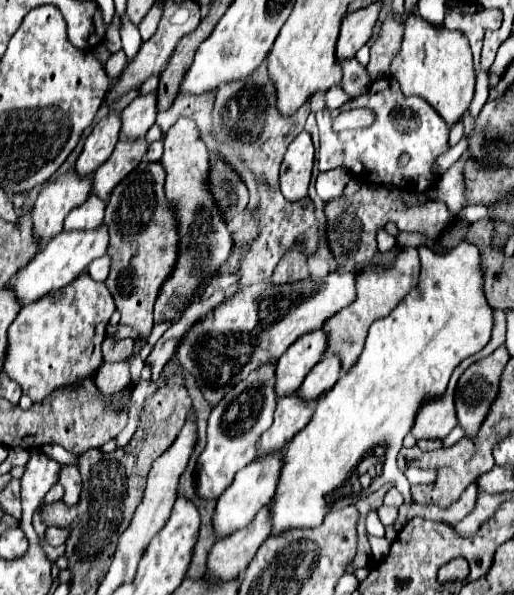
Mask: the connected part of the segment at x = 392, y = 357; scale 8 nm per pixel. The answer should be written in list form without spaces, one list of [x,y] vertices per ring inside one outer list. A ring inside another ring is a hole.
[[[465,241],[465,243],[459,243],[457,249],[451,249],[447,255],[437,255],[437,253],[433,253],[433,251],[431,251],[429,247],[425,247],[425,245],[419,245],[417,251],[419,251],[419,257],[421,257],[421,277],[419,277],[417,287],[415,287],[387,317],[377,319],[377,321],[371,325],[369,335],[367,335],[367,343],[365,343],[365,349],[363,349],[359,361],[357,361],[345,375],[339,377],[339,381],[335,383],[335,387],[333,387],[329,393],[325,393],[325,395],[317,401],[315,413],[313,413],[313,417],[309,419],[307,427],[305,427],[303,431],[299,431],[299,433],[291,439],[291,443],[287,445],[287,449],[285,449],[285,453],[283,453],[283,467],[281,467],[277,491],[275,491],[275,495],[273,495],[273,499],[271,499],[271,503],[267,505],[267,507],[269,507],[269,519],[271,519],[271,533],[269,533],[269,537],[281,535],[283,531],[289,531],[289,529],[295,529],[295,527],[319,527],[319,525],[323,523],[325,515],[327,515],[331,509],[335,511],[335,509],[343,509],[343,507],[347,507],[347,505],[353,505],[353,503],[357,503],[363,495],[367,497],[371,491],[381,489],[381,487],[383,487],[385,483],[389,483],[389,481],[391,481],[393,485],[397,485],[397,489],[403,493],[405,505],[411,505],[411,503],[413,503],[411,487],[409,487],[405,475],[397,469],[397,461],[395,461],[399,449],[403,447],[403,437],[409,433],[409,429],[411,429],[411,425],[413,425],[413,417],[415,417],[419,405],[421,405],[425,399],[433,399],[433,397],[443,395],[443,391],[445,391],[445,387],[447,387],[447,383],[449,383],[449,377],[451,377],[453,369],[455,369],[465,357],[477,353],[479,349],[483,349],[483,347],[487,345],[487,341],[489,341],[489,337],[491,337],[491,327],[493,327],[493,313],[491,313],[491,307],[489,307],[487,301],[485,301],[483,287],[481,287],[483,279],[481,279],[481,269],[479,269],[479,263],[481,263],[481,261],[479,261],[479,249],[477,249],[473,243],[467,243],[467,241]],[[379,449],[383,449],[383,455],[375,455]],[[371,455],[375,455],[375,459],[377,459],[377,463],[375,463],[375,475],[371,477],[371,483],[365,487],[365,485],[361,483],[361,477],[359,477],[357,469],[359,469],[359,463],[365,461],[365,459],[369,459]]]

